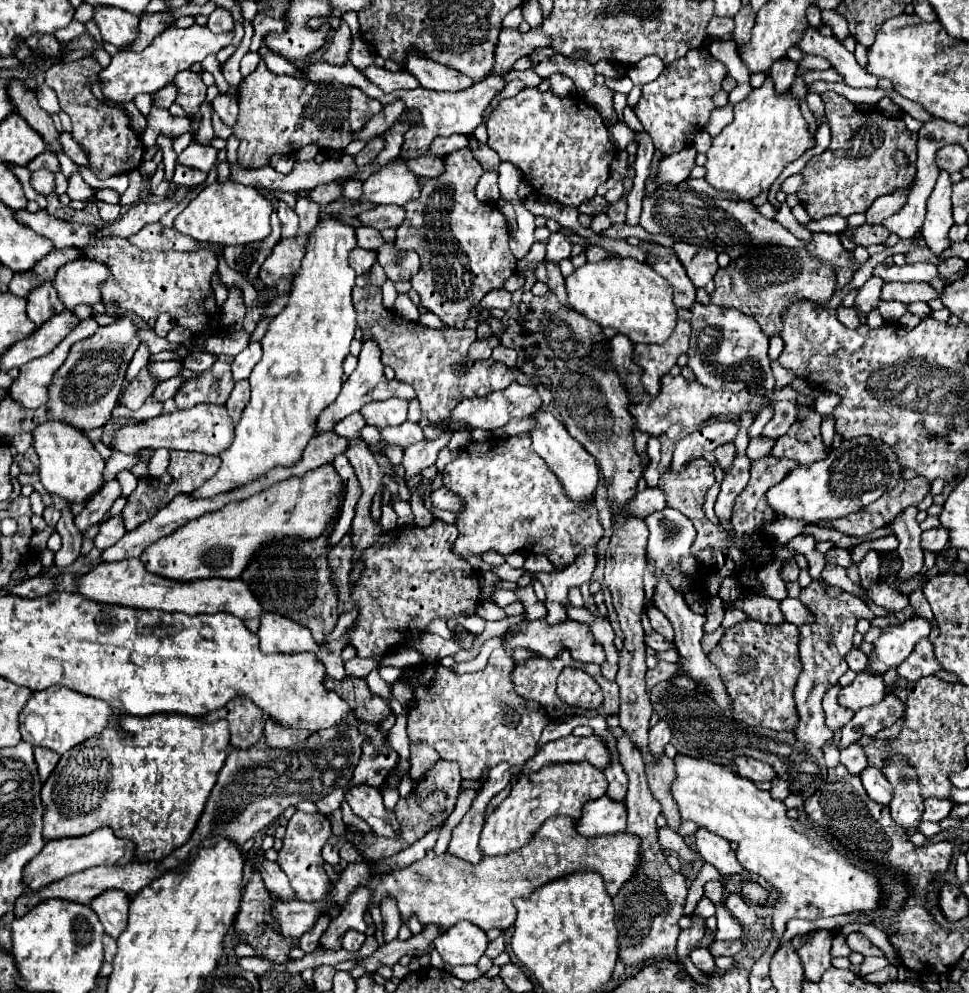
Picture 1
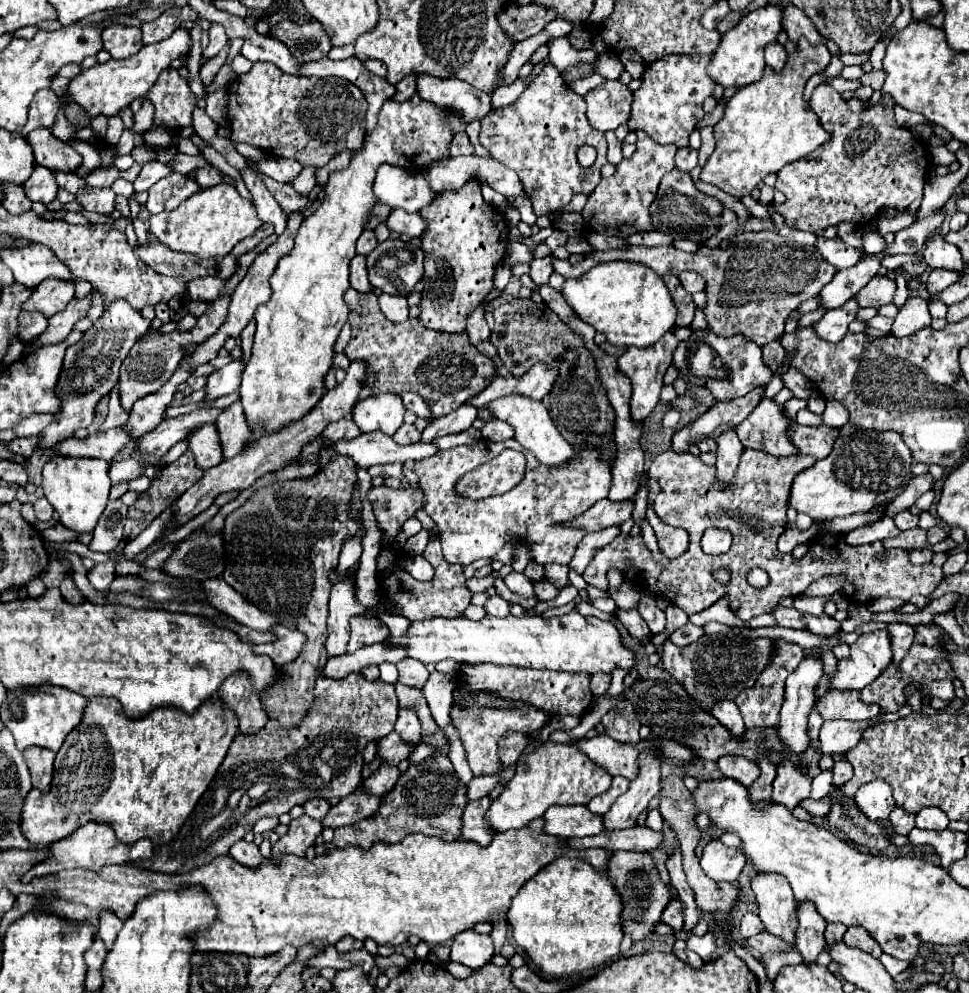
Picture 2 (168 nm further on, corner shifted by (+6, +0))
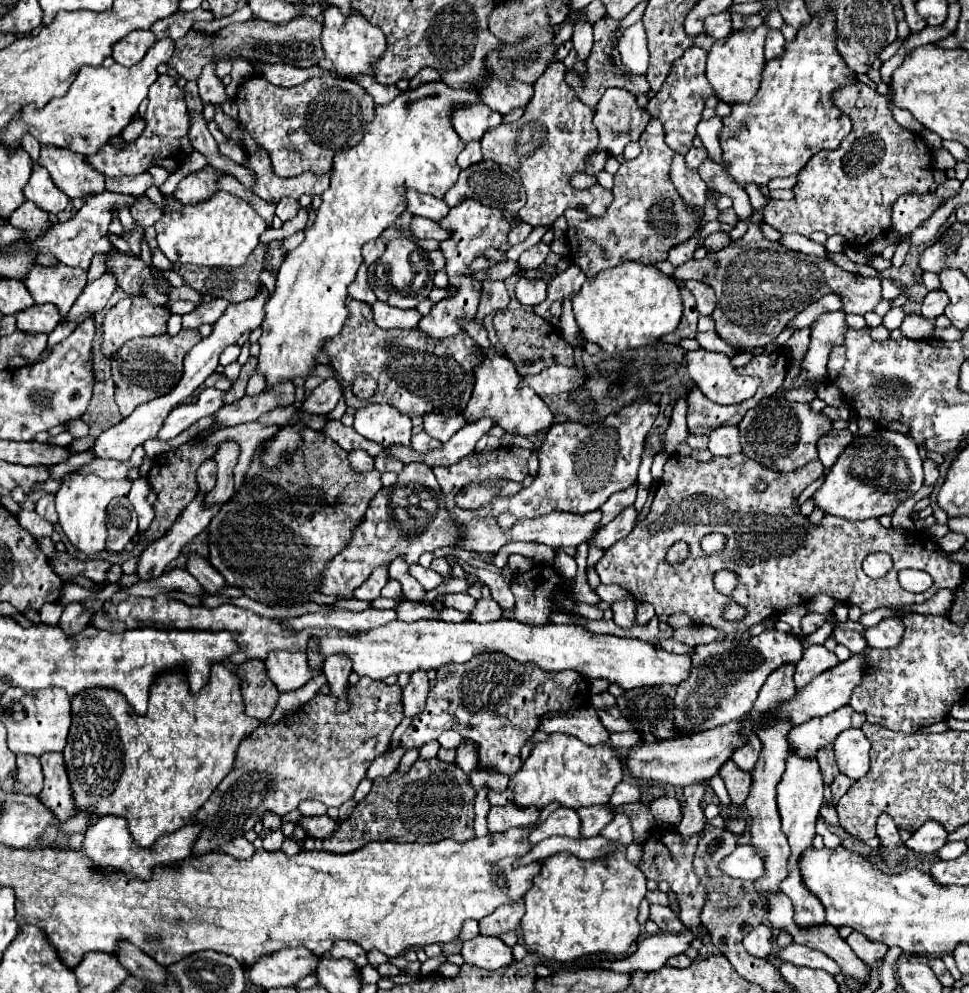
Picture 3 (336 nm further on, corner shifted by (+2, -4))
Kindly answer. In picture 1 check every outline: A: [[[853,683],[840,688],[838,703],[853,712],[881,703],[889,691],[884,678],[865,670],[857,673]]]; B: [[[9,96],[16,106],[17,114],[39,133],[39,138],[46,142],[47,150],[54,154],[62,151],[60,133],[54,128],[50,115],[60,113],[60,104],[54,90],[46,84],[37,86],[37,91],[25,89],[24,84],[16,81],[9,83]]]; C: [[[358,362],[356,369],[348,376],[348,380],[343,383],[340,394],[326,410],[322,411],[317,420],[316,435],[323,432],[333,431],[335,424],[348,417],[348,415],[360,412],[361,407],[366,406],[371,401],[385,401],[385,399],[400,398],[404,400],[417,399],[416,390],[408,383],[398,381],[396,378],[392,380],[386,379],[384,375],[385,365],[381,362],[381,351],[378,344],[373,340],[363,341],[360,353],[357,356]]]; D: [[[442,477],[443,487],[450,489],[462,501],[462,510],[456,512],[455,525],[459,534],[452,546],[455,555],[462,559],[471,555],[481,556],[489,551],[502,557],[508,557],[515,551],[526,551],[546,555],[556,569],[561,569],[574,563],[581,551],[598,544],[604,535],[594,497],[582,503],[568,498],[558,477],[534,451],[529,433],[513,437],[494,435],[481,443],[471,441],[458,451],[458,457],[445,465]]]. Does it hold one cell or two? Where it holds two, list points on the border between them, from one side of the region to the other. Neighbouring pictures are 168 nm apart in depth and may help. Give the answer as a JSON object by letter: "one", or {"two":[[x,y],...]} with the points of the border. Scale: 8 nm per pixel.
{"A":"one","B":{"two":[[35,92],[37,103],[49,115]]},"C":"one","D":"one"}

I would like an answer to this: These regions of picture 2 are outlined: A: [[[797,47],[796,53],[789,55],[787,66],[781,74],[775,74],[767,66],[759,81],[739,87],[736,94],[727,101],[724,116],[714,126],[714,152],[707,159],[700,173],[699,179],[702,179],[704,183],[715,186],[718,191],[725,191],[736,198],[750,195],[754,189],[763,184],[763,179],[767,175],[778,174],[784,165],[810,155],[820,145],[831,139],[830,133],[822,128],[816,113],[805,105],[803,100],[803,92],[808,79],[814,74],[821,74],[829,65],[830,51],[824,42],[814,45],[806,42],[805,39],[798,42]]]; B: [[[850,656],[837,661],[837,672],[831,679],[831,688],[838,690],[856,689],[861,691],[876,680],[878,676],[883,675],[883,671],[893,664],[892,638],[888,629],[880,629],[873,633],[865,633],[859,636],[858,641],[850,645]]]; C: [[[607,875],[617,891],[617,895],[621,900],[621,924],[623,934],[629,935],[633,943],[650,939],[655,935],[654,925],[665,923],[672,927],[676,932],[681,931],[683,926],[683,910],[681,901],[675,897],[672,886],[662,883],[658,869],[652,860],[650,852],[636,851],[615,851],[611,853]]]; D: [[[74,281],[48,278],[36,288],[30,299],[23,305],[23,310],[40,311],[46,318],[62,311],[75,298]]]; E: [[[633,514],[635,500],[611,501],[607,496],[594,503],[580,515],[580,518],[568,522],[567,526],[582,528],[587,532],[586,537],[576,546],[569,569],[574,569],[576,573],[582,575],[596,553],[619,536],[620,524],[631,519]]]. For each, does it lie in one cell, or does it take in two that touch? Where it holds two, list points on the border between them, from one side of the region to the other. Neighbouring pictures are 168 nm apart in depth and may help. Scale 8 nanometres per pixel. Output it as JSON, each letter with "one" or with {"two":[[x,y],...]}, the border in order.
{"A":"one","B":"one","C":{"two":[[674,895],[661,912],[662,921]]},"D":"one","E":{"two":[[618,526],[612,525],[599,531],[587,532]]}}

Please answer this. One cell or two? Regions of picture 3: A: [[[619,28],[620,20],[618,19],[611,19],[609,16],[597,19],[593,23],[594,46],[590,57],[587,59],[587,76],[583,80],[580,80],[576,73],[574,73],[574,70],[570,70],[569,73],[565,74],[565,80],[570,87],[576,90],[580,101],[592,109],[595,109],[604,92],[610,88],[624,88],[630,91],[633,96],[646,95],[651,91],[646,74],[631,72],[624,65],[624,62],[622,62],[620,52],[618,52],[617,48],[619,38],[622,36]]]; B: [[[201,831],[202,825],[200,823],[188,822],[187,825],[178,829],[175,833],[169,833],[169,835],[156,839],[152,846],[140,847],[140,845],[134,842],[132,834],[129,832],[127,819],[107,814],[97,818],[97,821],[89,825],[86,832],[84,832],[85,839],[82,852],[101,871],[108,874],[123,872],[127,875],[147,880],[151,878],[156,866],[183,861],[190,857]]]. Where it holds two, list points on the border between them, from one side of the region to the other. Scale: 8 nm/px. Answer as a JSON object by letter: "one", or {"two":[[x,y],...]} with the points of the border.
{"A":"one","B":"one"}

